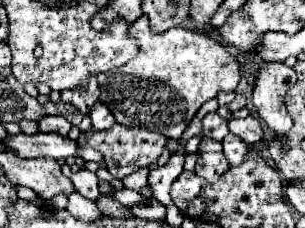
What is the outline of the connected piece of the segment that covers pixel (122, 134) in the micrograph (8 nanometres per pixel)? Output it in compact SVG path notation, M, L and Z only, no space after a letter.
M116 123L110 129L104 131L82 131L78 137L78 147L92 147L104 155L104 165L110 171L112 177L124 179L126 175L144 167L144 163L156 163L160 157L160 151L164 149L166 139L164 135L158 135L154 131L146 131L142 127L122 127Z

